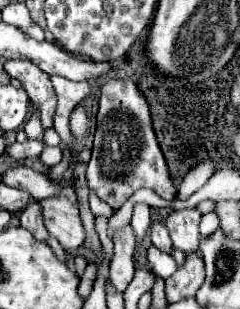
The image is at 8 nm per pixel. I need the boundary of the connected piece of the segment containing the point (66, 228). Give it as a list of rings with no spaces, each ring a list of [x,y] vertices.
[[[65,151],[63,159],[51,167],[49,177],[51,181],[55,181],[59,193],[55,197],[47,197],[39,201],[39,205],[43,209],[43,223],[49,235],[53,235],[65,251],[77,251],[77,247],[81,247],[85,241],[85,231],[79,219],[75,191],[63,185],[63,173],[67,171],[69,161],[71,161],[71,153]]]

